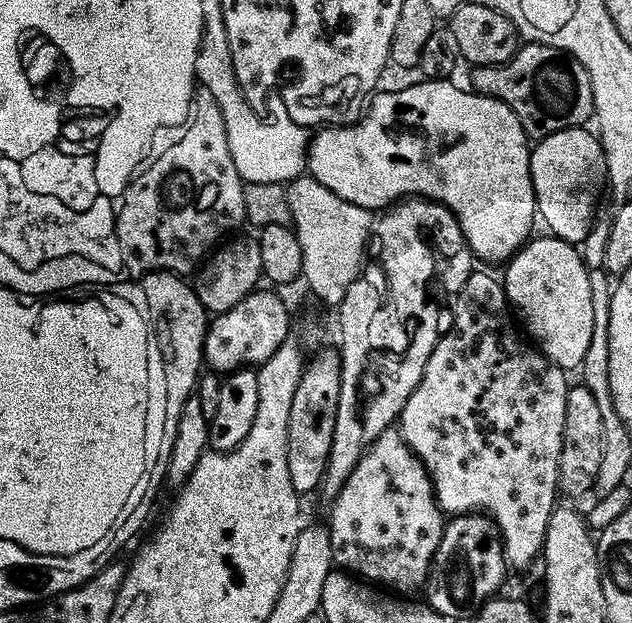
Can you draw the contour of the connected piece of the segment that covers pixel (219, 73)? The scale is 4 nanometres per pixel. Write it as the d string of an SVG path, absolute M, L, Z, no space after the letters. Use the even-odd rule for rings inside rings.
M232 67L205 68L199 72L199 80L204 88L211 90L216 100L222 102L221 113L225 123L225 137L235 170L245 184L275 183L282 186L296 180L303 172L303 140L301 128L293 120L264 120L258 109L252 108L247 98L242 96L241 87ZM237 100L237 104L228 104Z

